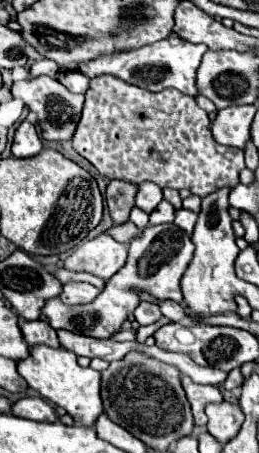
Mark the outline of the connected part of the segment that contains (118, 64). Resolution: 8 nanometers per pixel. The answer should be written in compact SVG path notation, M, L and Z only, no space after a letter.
M172 33L168 39L162 39L154 45L142 47L142 49L134 49L134 51L124 51L124 53L116 53L112 57L98 57L94 61L76 65L76 67L68 67L68 69L80 69L82 73L86 73L88 77L96 77L102 73L110 73L114 77L124 79L126 83L138 85L142 89L148 91L162 91L162 89L178 89L186 95L198 95L196 87L194 87L194 79L196 79L196 69L202 61L202 55L208 51L206 45L194 45L188 41L182 41L176 33Z

